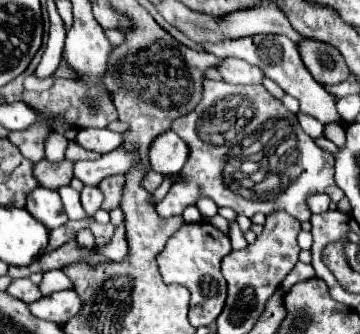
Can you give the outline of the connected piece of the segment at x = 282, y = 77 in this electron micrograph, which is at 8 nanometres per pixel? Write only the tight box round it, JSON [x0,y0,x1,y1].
[203,33,341,123]

